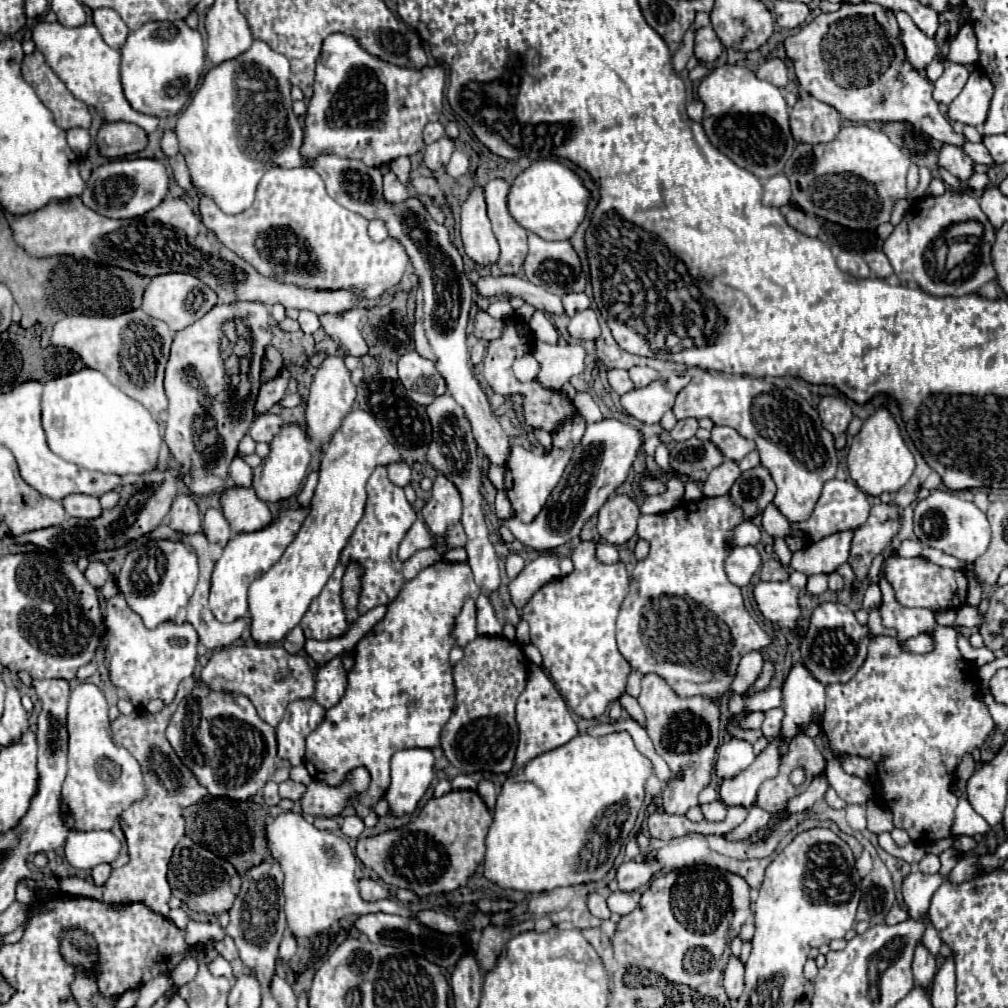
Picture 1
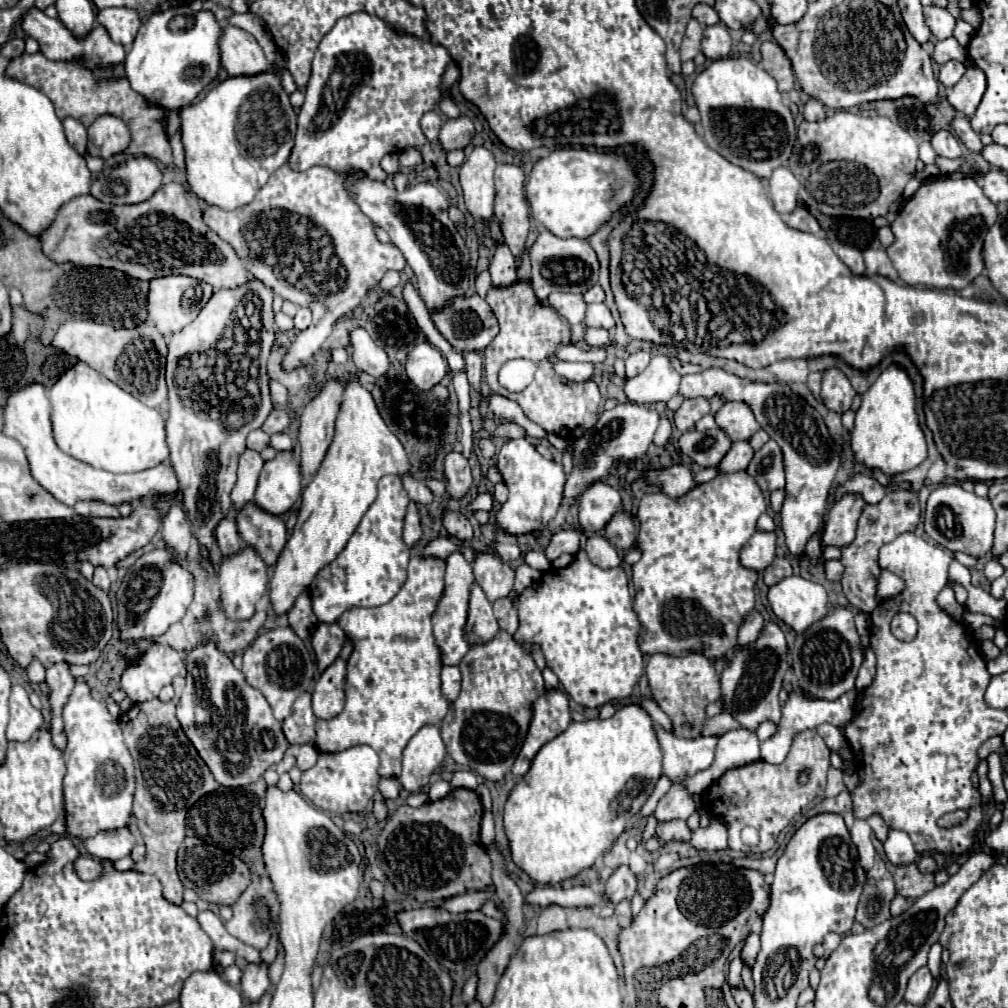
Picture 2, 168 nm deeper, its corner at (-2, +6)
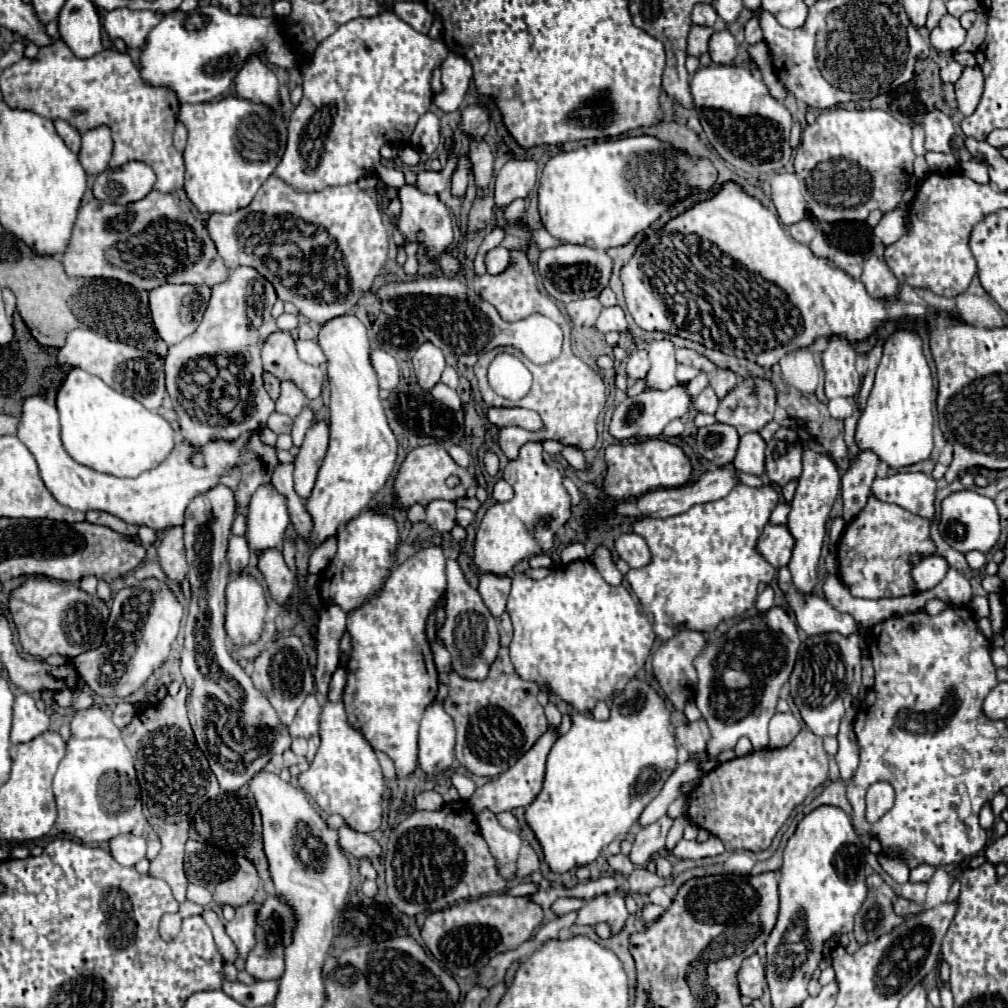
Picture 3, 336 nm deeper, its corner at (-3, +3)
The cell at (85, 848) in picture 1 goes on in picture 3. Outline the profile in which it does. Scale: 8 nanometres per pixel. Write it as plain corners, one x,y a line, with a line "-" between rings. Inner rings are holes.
119,835
109,841
111,845
111,855
121,863
121,865
137,865
141,859
145,859
145,849
147,843
143,837
135,835

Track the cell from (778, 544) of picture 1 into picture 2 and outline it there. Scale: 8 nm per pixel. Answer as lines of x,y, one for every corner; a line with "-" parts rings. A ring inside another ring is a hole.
796,574
770,586
768,602
772,612
796,632
804,632
810,624
828,614
826,590

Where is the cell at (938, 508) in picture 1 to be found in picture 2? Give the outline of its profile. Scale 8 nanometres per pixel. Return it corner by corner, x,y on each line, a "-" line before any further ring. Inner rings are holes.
942,484
932,490
922,520
926,534
948,550
958,550
972,558
982,558
992,548
994,508
988,498
978,498
974,492
966,492
960,484

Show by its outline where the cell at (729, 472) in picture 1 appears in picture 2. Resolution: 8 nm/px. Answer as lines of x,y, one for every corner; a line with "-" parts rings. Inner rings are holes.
734,442
732,448
728,450
728,454
718,464
718,470
720,470
720,474
732,474
732,472
746,470
752,456
754,456
754,450
750,448
748,442

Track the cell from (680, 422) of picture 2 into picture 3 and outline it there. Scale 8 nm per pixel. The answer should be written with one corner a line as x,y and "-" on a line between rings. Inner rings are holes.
705,387
703,393
697,395
695,401
693,401
693,407
697,411
703,411
703,413
715,413
717,411
717,405
719,405
719,399
717,399
713,387

